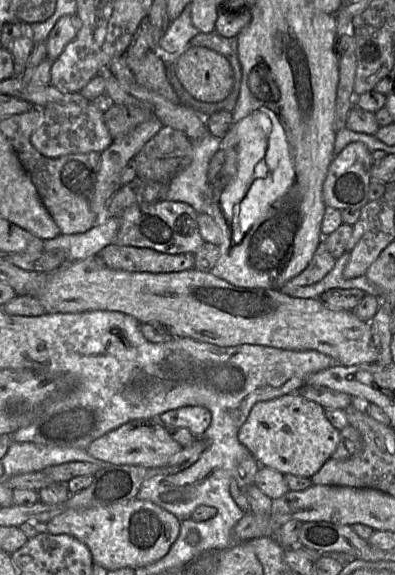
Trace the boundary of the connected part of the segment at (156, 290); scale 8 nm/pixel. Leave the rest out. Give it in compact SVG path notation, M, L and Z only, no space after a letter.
M90 257L65 263L48 272L41 293L34 297L41 302L47 313L121 312L134 317L141 324L161 325L173 337L189 337L219 347L251 344L292 351L315 350L332 357L337 365L344 366L377 362L371 325L360 320L354 311L333 311L324 306L320 299L293 297L279 289L238 287L211 272L194 268L175 273L127 272L110 269L100 260Z

